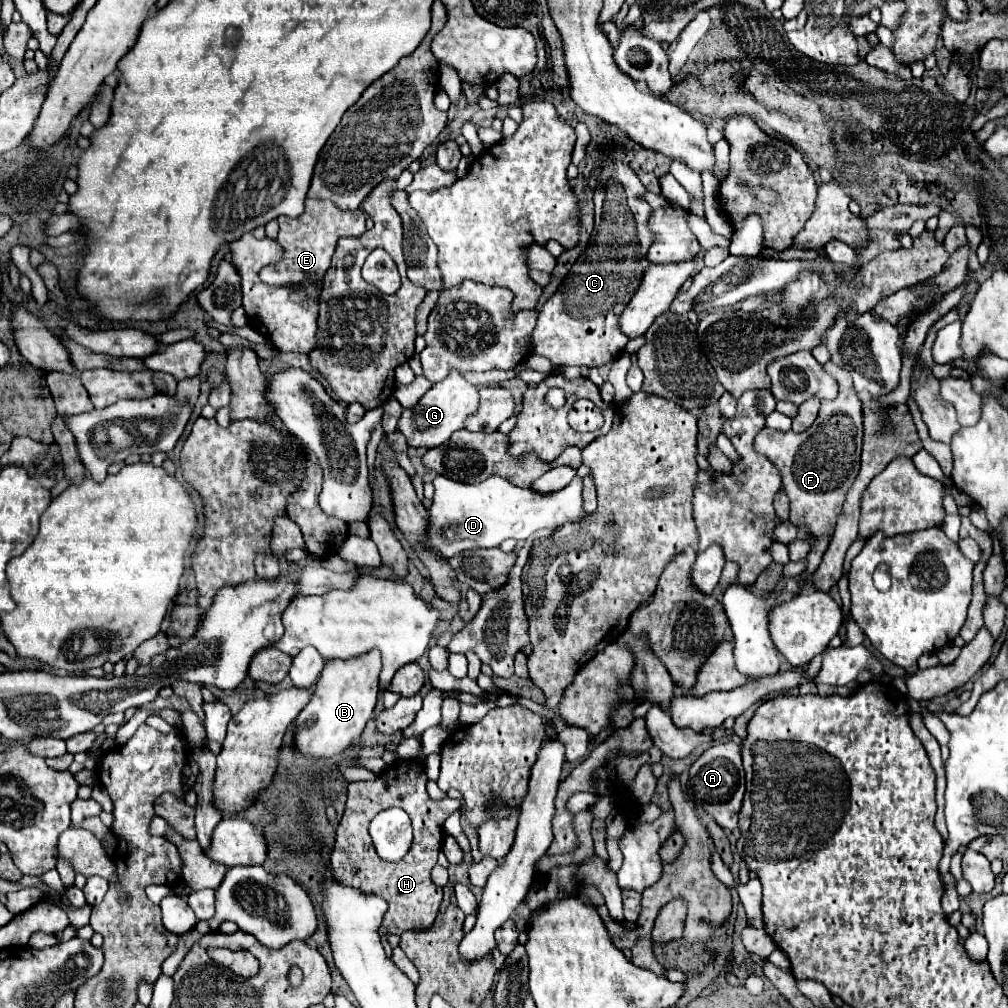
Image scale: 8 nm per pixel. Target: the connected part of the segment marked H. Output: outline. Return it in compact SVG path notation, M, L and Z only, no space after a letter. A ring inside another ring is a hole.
M399 759L373 781L349 783L345 813L337 827L335 847L331 851L331 869L335 879L343 885L383 895L389 901L389 911L385 913L383 927L379 929L381 935L401 935L405 929L423 929L433 925L443 901L443 889L431 881L431 867L437 865L439 847L445 837L443 823L449 815L461 809L461 803L449 797L433 801L427 793L427 781L429 779L419 759ZM387 807L401 807L413 823L413 843L405 857L397 863L381 859L369 835L371 819Z

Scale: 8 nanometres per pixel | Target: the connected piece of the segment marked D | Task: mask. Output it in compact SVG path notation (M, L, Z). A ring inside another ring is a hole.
M437 475L433 479L435 485L435 495L429 507L429 525L425 529L427 533L427 541L425 545L437 553L441 559L449 559L455 553L461 553L465 549L475 549L475 547L499 547L505 539L519 539L525 541L529 535L533 535L539 529L545 527L557 527L563 525L567 521L579 521L585 515L583 511L583 499L581 499L581 489L583 489L583 479L575 477L565 489L553 493L553 495L537 495L531 489L521 489L515 487L513 483L501 479L501 477L489 477L481 483L475 485L465 485L465 483L457 483L451 481L447 477Z

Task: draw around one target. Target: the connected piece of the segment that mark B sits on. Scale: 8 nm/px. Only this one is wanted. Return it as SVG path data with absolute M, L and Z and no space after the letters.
M377 649L347 661L329 659L313 687L309 705L305 705L297 717L297 751L313 757L333 757L349 749L351 743L361 737L367 721L373 715L379 695L379 673L381 653Z

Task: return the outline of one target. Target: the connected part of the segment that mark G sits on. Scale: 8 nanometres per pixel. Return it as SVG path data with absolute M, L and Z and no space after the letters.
M453 371L445 381L433 383L433 387L413 407L403 409L397 429L405 435L409 447L425 447L425 449L439 447L451 437L451 433L463 429L465 417L469 413L475 413L477 405L479 405L477 387L467 383L459 371Z

